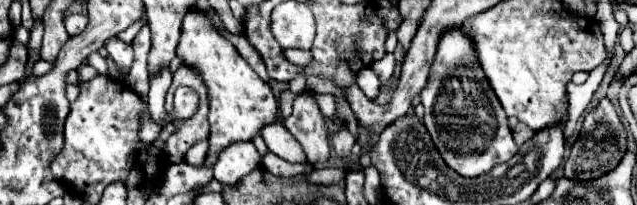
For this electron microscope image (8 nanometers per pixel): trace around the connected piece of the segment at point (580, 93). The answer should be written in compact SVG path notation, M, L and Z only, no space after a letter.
M607 60L605 63L598 66L590 73L587 81L581 85L576 85L574 83L567 84L569 120L565 125L563 132L566 139L573 135L578 123L578 118L582 116L591 102L594 91L597 90L599 82L602 81L610 64L611 60Z

